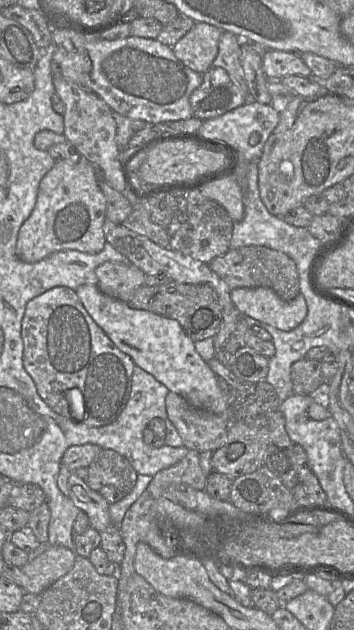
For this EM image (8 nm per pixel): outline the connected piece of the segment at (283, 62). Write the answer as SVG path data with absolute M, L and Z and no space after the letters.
M273 49L263 52L262 67L269 79L282 79L288 75L310 77L312 74L298 54Z

